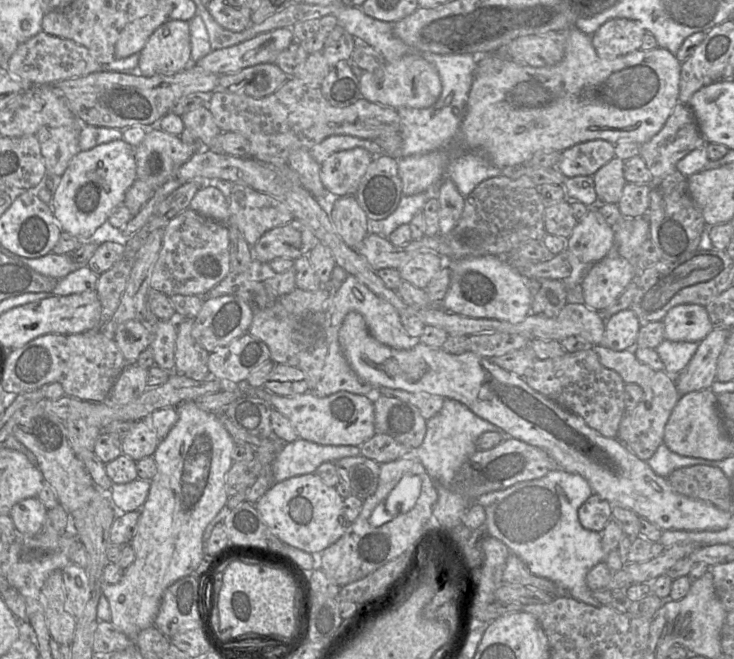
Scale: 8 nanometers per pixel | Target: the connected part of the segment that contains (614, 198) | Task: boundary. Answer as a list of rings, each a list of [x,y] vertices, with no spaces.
[[[614,157],[602,166],[594,175],[598,204],[618,204],[626,184],[624,177],[624,161]]]

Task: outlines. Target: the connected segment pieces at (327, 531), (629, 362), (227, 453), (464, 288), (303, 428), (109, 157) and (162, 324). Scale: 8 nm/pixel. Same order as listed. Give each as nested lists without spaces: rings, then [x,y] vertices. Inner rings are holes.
[[[315,473],[275,482],[258,500],[256,509],[284,544],[317,556],[340,539],[351,524],[344,514],[344,499]]]
[[[601,344],[594,345],[602,366],[616,371],[627,384],[635,383],[643,389],[643,397],[634,408],[625,410],[619,424],[617,437],[639,459],[647,461],[663,442],[665,425],[680,398],[674,377],[664,370],[654,370],[641,363],[633,349],[614,351]]]
[[[194,401],[183,402],[176,408],[178,420],[168,435],[159,442],[154,453],[157,472],[151,480],[148,498],[140,510],[136,532],[130,542],[135,551],[135,560],[125,569],[118,583],[108,584],[102,578],[102,594],[109,602],[111,623],[134,643],[142,630],[154,625],[165,590],[177,580],[195,573],[205,556],[204,531],[229,499],[225,480],[233,464],[232,451],[236,445],[234,440],[216,413],[201,410]]]
[[[481,256],[446,261],[450,268],[450,286],[440,305],[446,311],[511,323],[521,322],[530,314],[533,302],[530,280],[521,276],[506,258]]]
[[[242,385],[244,395],[268,402],[291,422],[300,439],[321,445],[349,445],[360,447],[375,435],[374,404],[372,396],[339,391],[327,397],[316,397],[312,392],[300,395],[279,396],[263,388]]]
[[[123,139],[100,144],[90,150],[80,151],[71,159],[59,178],[49,205],[62,231],[88,241],[107,221],[111,211],[123,204],[126,191],[136,179],[134,147]]]
[[[157,321],[154,324],[150,343],[150,347],[153,350],[154,363],[169,373],[172,373],[175,368],[176,338],[176,321]]]

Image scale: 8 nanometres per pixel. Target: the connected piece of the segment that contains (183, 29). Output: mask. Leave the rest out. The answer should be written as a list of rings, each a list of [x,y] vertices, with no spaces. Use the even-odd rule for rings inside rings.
[[[170,20],[159,26],[139,53],[135,75],[173,75],[186,69],[191,61],[189,21]]]

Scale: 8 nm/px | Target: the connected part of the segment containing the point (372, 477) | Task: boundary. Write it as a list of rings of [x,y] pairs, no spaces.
[[[362,455],[344,457],[333,463],[340,481],[350,485],[352,495],[365,500],[376,492],[380,477],[379,463]]]

